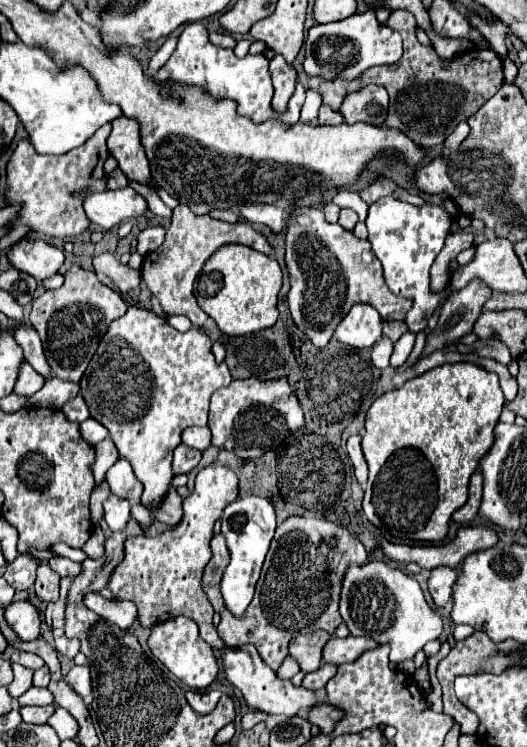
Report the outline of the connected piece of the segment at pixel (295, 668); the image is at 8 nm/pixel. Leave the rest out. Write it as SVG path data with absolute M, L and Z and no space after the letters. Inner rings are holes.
M288 655L278 669L278 677L280 679L292 679L298 671L300 671L300 665L296 663L296 659L292 659L292 655Z

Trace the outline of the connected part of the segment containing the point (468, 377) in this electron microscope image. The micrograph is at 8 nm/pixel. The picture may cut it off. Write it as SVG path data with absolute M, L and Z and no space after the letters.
M474 363L440 365L420 377L408 379L400 389L378 397L366 415L366 435L362 439L364 457L370 467L370 503L362 503L372 525L404 543L442 541L456 509L468 501L468 481L480 459L494 445L494 427L504 407L504 395L494 373Z

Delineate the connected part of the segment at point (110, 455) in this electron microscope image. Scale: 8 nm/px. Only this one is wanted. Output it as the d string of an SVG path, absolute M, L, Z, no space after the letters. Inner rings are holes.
M106 437L104 441L100 441L94 449L96 449L96 461L92 463L92 473L94 473L96 485L100 485L104 481L106 471L118 461L120 455L116 451L116 445L110 441L110 437Z

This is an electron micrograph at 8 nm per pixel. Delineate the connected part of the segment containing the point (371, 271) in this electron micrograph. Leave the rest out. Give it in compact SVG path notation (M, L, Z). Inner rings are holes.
M298 207L286 219L286 267L290 275L290 291L288 291L288 305L290 315L296 327L310 339L314 347L326 347L334 335L334 329L340 321L348 315L348 311L358 303L372 305L384 321L404 321L406 313L412 307L410 299L394 295L384 281L384 271L380 261L374 257L370 243L360 241L352 231L342 227L330 225L324 219L324 211L318 207Z

